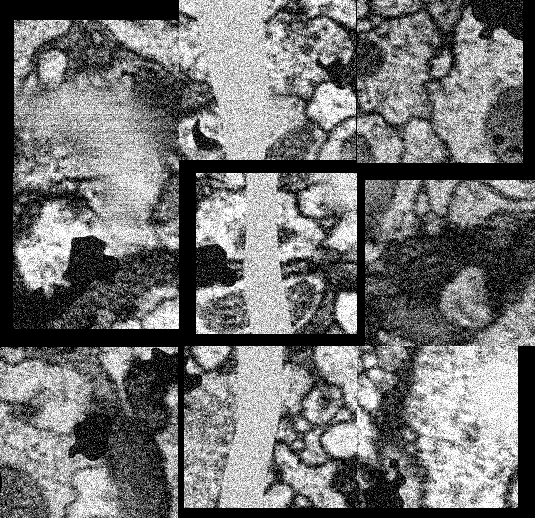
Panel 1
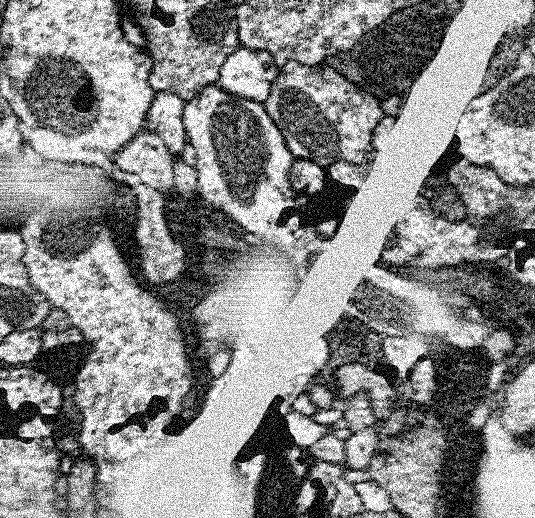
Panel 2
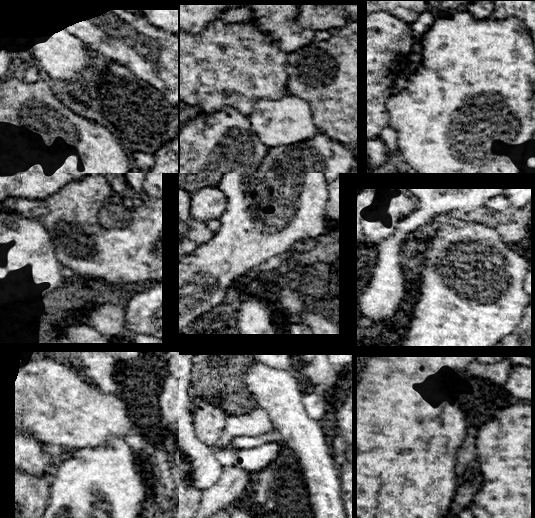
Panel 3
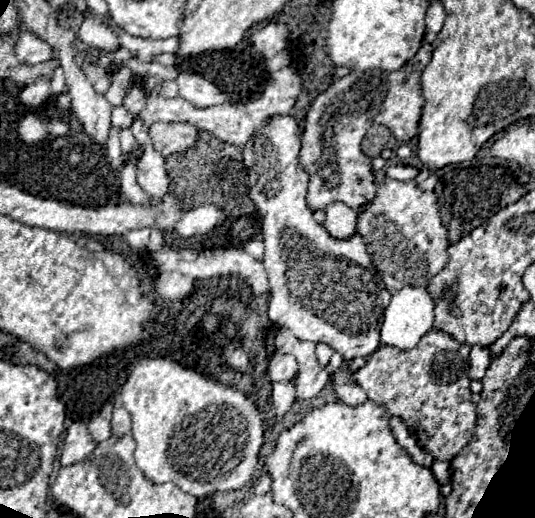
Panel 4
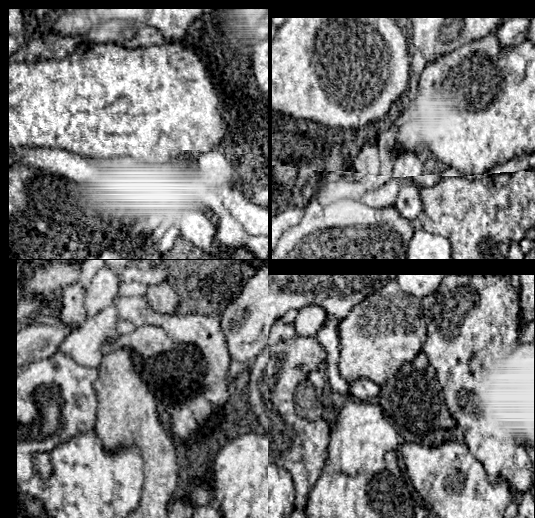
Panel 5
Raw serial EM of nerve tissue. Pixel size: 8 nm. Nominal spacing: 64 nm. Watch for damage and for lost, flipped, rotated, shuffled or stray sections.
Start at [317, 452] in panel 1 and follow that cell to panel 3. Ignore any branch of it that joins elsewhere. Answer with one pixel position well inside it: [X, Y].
[233, 482]

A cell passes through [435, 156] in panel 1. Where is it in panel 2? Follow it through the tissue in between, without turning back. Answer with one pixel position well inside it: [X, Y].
[164, 121]

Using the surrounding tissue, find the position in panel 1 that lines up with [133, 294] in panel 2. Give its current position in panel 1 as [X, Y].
[498, 333]

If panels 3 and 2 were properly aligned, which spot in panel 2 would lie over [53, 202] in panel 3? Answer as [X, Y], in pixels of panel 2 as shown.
[508, 192]

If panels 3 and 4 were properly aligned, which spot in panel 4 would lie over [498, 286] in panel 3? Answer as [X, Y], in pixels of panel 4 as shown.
[182, 458]

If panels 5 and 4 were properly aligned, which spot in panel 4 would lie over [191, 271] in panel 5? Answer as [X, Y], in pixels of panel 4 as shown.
[201, 173]

